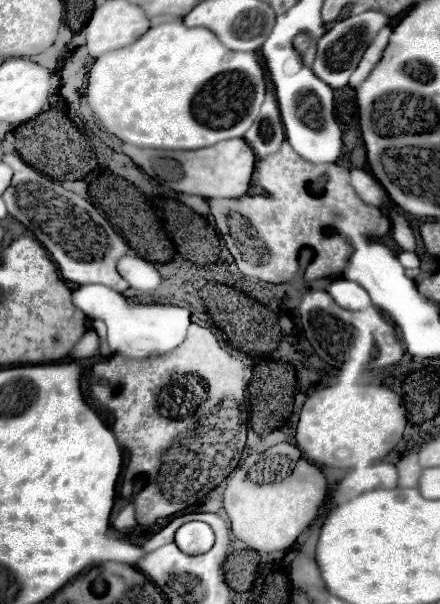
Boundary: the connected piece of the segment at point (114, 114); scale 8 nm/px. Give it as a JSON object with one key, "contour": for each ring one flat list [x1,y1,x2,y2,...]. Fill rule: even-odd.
{"contour":[[162,23,148,29,136,43,104,53,88,73,86,99,102,125,124,143,150,149,202,149,226,139,244,137,264,101,266,81,258,55,230,51,204,27,188,29,184,23]]}

